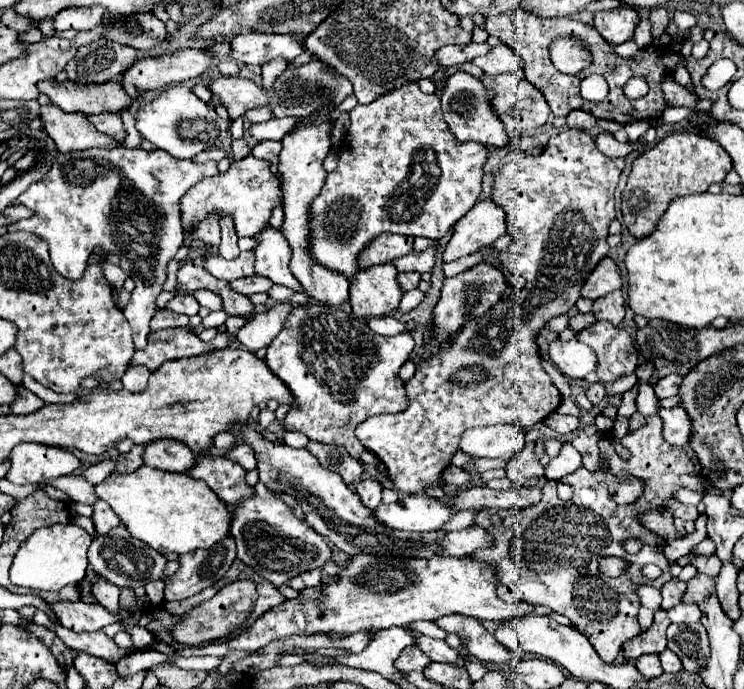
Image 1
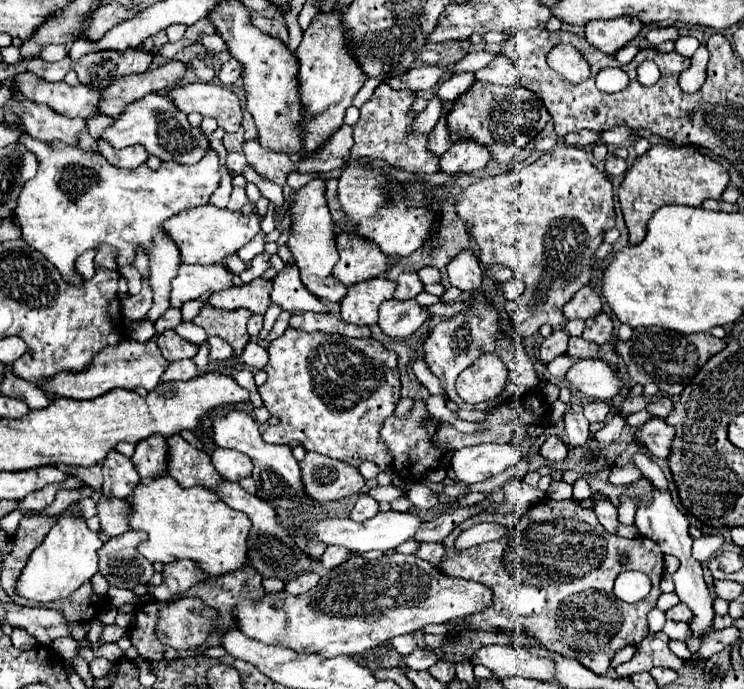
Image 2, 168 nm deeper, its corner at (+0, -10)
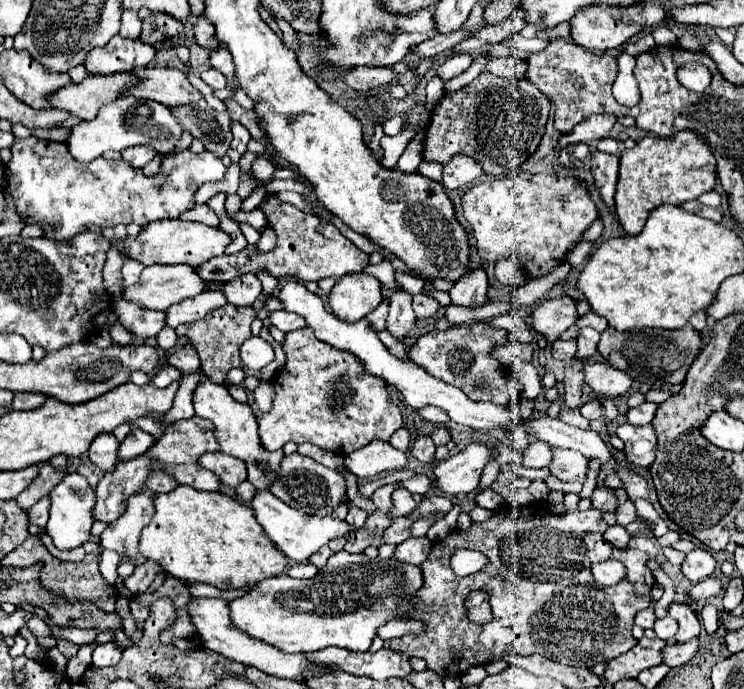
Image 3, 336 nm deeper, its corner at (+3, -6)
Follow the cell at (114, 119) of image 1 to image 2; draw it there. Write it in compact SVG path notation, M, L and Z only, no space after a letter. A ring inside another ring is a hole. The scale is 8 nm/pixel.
M98 140L98 152L114 166L122 166L122 168L136 168L140 164L146 162L148 152L140 146L126 146L126 148L112 148L106 140Z

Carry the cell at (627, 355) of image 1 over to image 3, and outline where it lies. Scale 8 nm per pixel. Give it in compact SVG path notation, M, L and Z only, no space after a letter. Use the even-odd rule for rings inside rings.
M555 340L551 344L551 356L557 358L557 360L571 360L575 356L575 350L577 350L577 344L575 340Z

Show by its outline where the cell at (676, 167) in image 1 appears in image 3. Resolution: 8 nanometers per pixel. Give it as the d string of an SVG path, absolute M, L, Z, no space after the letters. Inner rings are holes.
M683 130L671 138L645 136L635 148L625 150L619 160L619 182L615 192L615 212L627 234L639 234L653 208L661 204L679 206L687 200L711 192L717 180L715 156L709 144L695 132Z

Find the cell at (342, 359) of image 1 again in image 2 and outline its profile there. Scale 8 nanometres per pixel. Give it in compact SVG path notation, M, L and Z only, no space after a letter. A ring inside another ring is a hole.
M286 328L280 338L270 342L268 352L268 380L258 386L258 392L270 414L280 418L280 424L266 428L266 432L262 434L266 442L288 444L290 440L294 440L302 444L304 450L328 454L330 458L348 462L352 466L360 466L362 462L370 460L376 462L384 472L392 470L388 468L388 452L384 452L384 444L378 444L378 430L382 428L382 422L394 414L400 400L400 372L396 372L398 356L394 350L386 350L384 344L376 338L356 340L340 334L310 334L304 330Z

